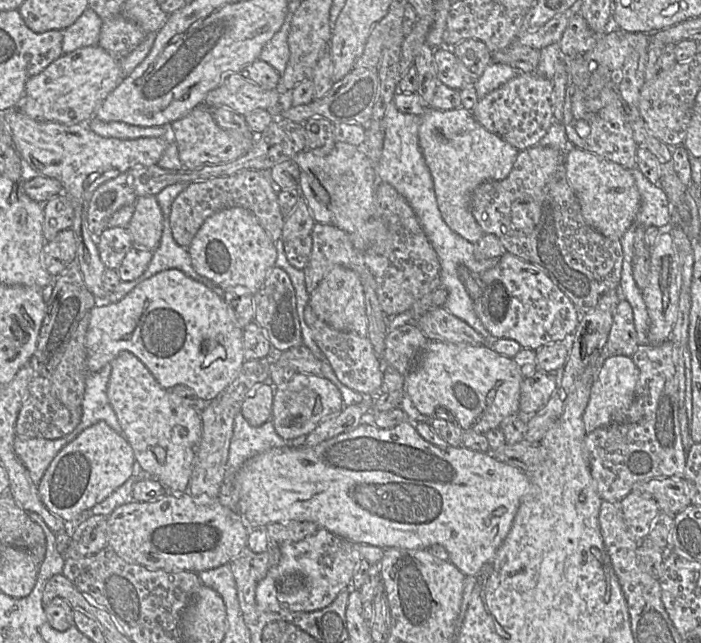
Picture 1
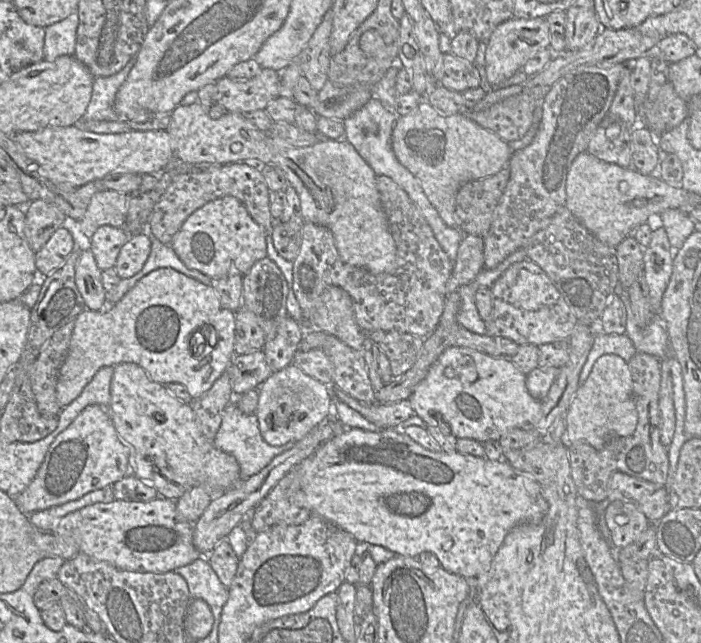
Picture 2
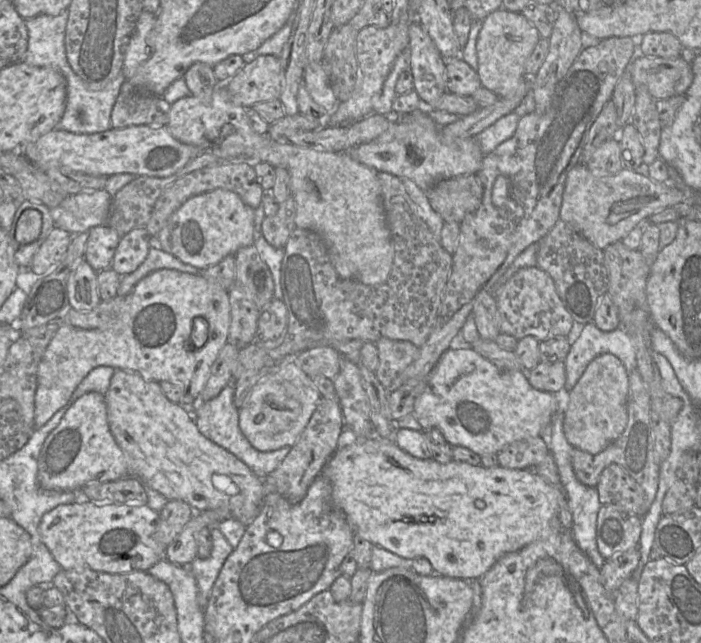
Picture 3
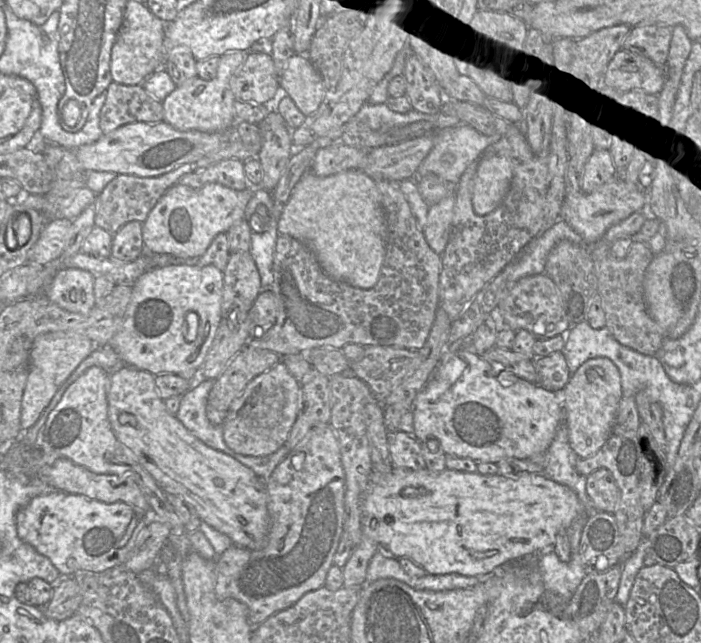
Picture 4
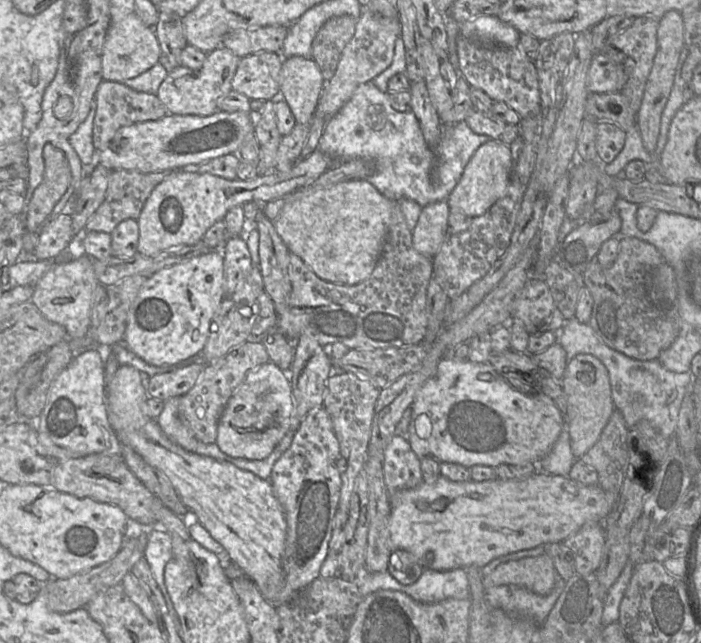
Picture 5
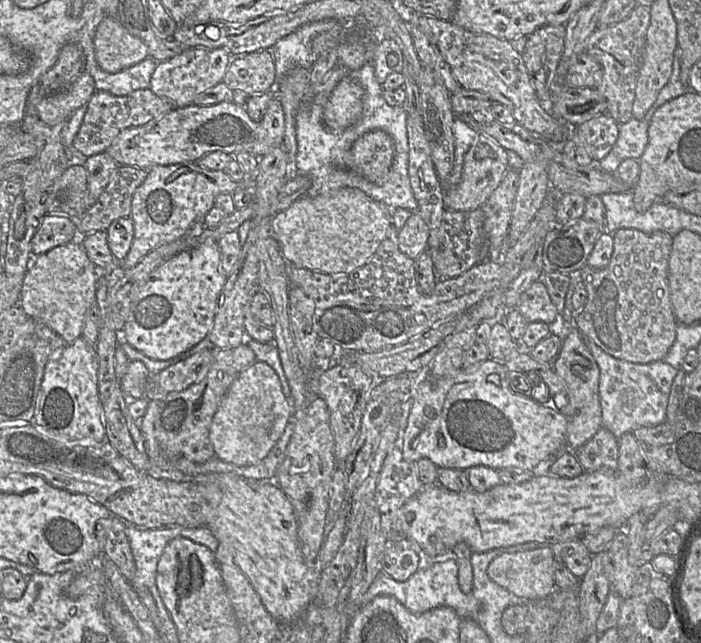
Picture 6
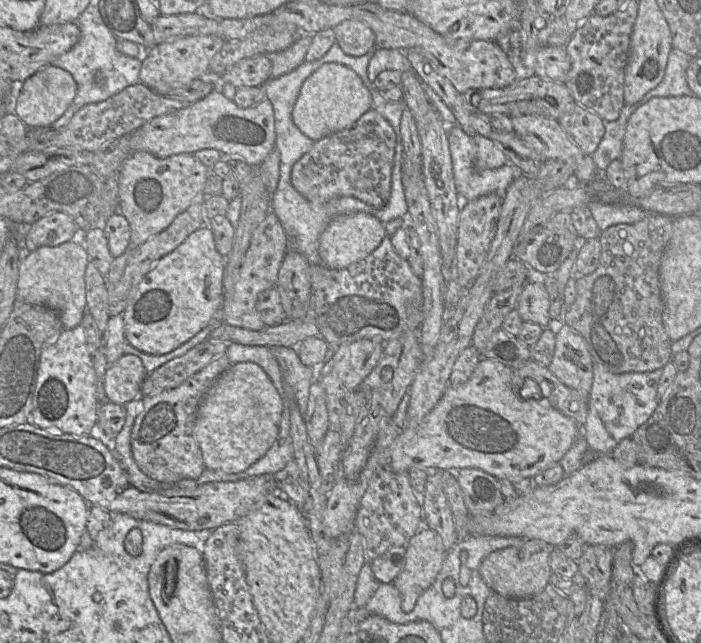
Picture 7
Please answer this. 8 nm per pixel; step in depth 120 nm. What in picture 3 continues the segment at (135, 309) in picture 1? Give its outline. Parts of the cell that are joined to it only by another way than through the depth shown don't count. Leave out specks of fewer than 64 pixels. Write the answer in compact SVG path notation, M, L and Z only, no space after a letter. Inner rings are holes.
M161 269L154 271L141 279L134 287L133 291L125 297L125 304L121 310L120 316L116 322L106 329L86 330L77 327L73 327L69 324L63 324L51 340L48 345L44 356L39 364L38 377L37 377L37 389L35 393L35 416L34 416L34 428L40 428L43 426L59 409L64 407L71 399L74 391L80 384L80 382L96 367L110 366L115 369L124 369L130 372L136 372L144 377L147 381L170 381L177 383L183 389L183 397L178 403L190 412L193 411L192 404L196 401L204 387L210 375L211 366L217 359L222 348L228 343L228 335L231 323L231 307L229 302L228 291L215 282L210 282L203 275L190 274L175 269Z

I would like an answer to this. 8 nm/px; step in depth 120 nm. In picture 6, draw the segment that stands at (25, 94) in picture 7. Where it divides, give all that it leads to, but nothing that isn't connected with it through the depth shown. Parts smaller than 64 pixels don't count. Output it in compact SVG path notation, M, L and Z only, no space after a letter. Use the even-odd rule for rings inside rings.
M85 71L68 89L42 99L36 105L38 116L50 126L65 122L75 110L88 103L95 90L93 78Z

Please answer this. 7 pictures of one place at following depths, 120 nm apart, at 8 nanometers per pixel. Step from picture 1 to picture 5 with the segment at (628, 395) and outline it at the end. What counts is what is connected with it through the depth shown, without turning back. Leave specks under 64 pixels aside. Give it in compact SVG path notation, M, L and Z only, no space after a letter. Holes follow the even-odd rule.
M578 354L566 365L559 381L567 399L567 424L574 456L579 459L595 443L615 411L609 373L605 365L589 354Z

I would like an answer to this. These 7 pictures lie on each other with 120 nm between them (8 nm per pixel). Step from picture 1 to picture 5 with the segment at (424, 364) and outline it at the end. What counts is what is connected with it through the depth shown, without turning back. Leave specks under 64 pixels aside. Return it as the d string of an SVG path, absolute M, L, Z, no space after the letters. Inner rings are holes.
M444 356L438 364L436 374L426 381L412 403L408 441L420 459L432 457L439 462L457 463L467 468L475 465L496 468L501 464L539 463L551 450L562 429L561 411L545 393L527 396L513 390L506 378L488 362ZM421 414L427 415L431 421L432 431L428 438L419 437L415 429L415 420Z

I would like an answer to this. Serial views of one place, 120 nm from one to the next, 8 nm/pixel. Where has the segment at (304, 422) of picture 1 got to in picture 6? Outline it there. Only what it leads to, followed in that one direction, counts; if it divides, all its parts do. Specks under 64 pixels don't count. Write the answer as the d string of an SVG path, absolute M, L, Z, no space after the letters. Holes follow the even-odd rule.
M256 361L232 382L213 416L209 438L215 456L237 466L259 463L279 440L291 417L292 404L283 394L279 376L267 363Z

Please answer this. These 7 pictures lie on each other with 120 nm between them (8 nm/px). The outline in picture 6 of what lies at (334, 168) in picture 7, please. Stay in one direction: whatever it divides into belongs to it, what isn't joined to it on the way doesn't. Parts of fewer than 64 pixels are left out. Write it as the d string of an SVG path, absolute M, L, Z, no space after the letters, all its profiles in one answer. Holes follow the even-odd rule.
M373 130L359 137L349 150L351 169L369 181L385 182L394 157L392 137L383 130Z

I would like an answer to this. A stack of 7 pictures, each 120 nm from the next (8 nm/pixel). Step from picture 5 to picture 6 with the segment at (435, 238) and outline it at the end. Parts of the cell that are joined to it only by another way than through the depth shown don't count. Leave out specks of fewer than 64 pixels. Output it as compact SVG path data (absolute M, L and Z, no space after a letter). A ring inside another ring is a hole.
M413 212L398 231L399 249L415 260L428 248L429 228L418 212Z

